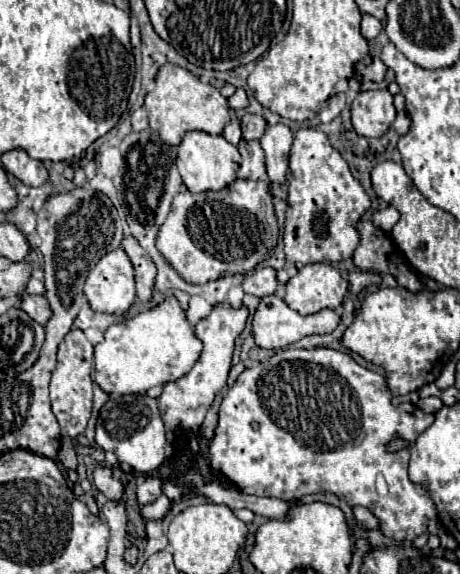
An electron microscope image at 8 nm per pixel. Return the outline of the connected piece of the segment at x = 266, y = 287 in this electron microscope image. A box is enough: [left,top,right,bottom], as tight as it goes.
[241,266,279,296]

